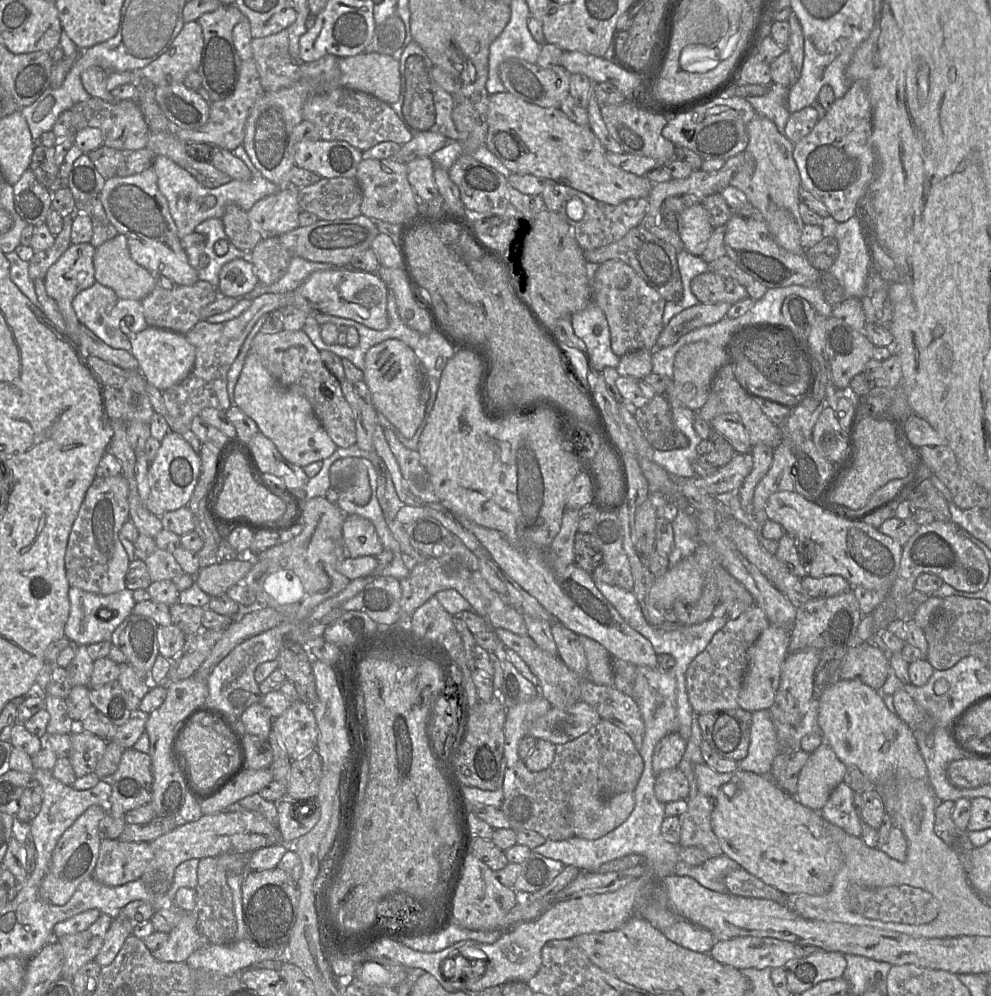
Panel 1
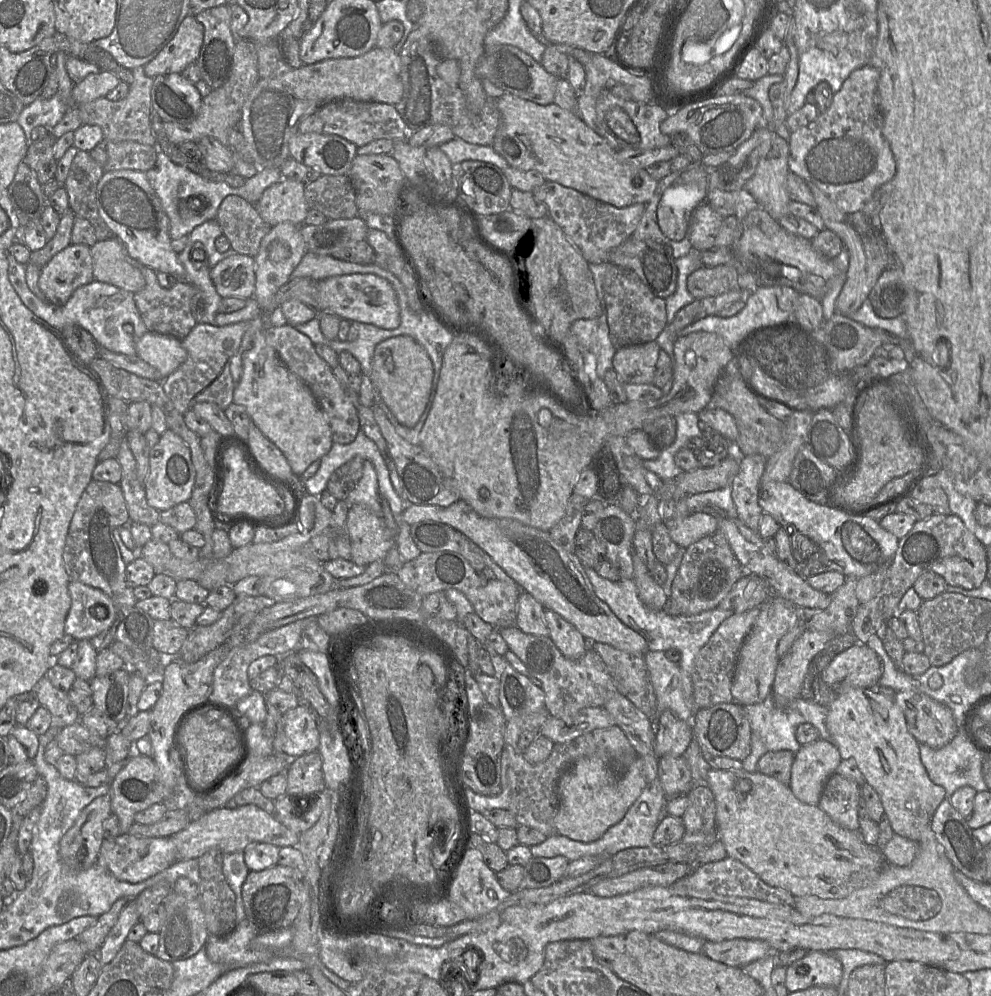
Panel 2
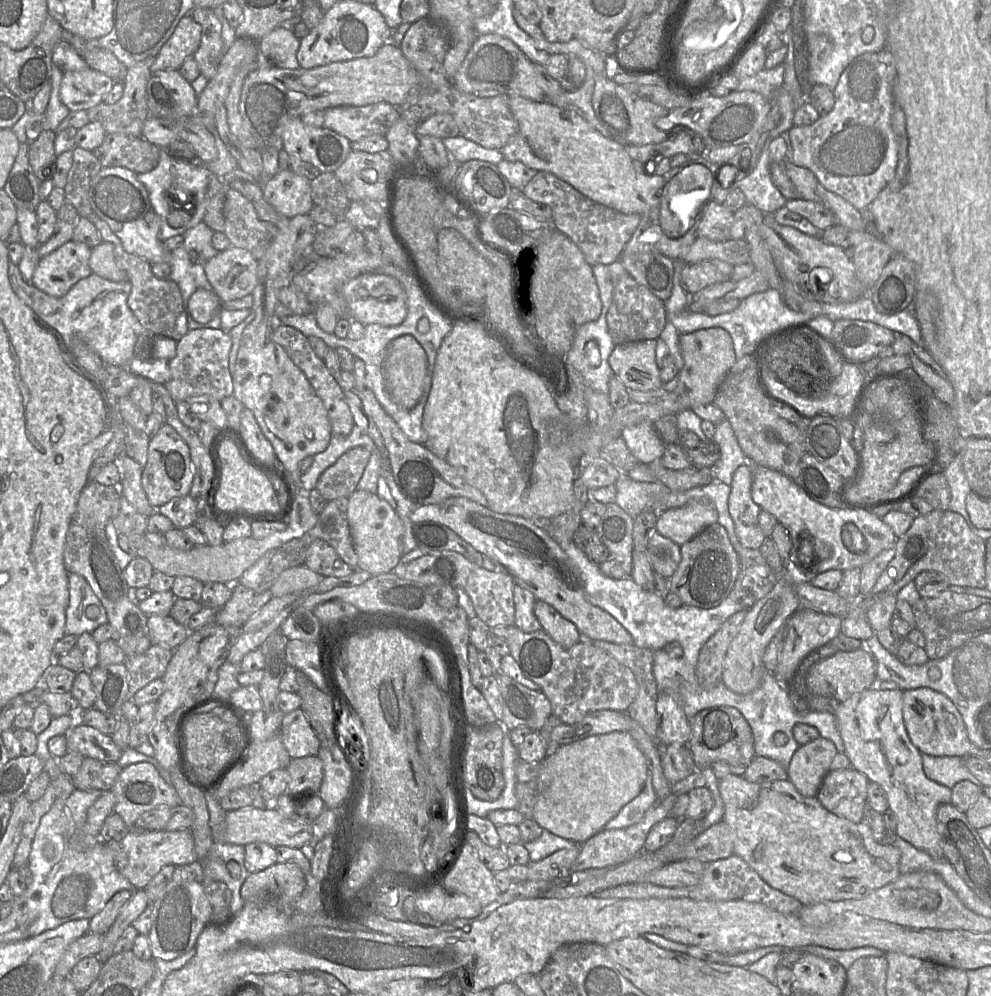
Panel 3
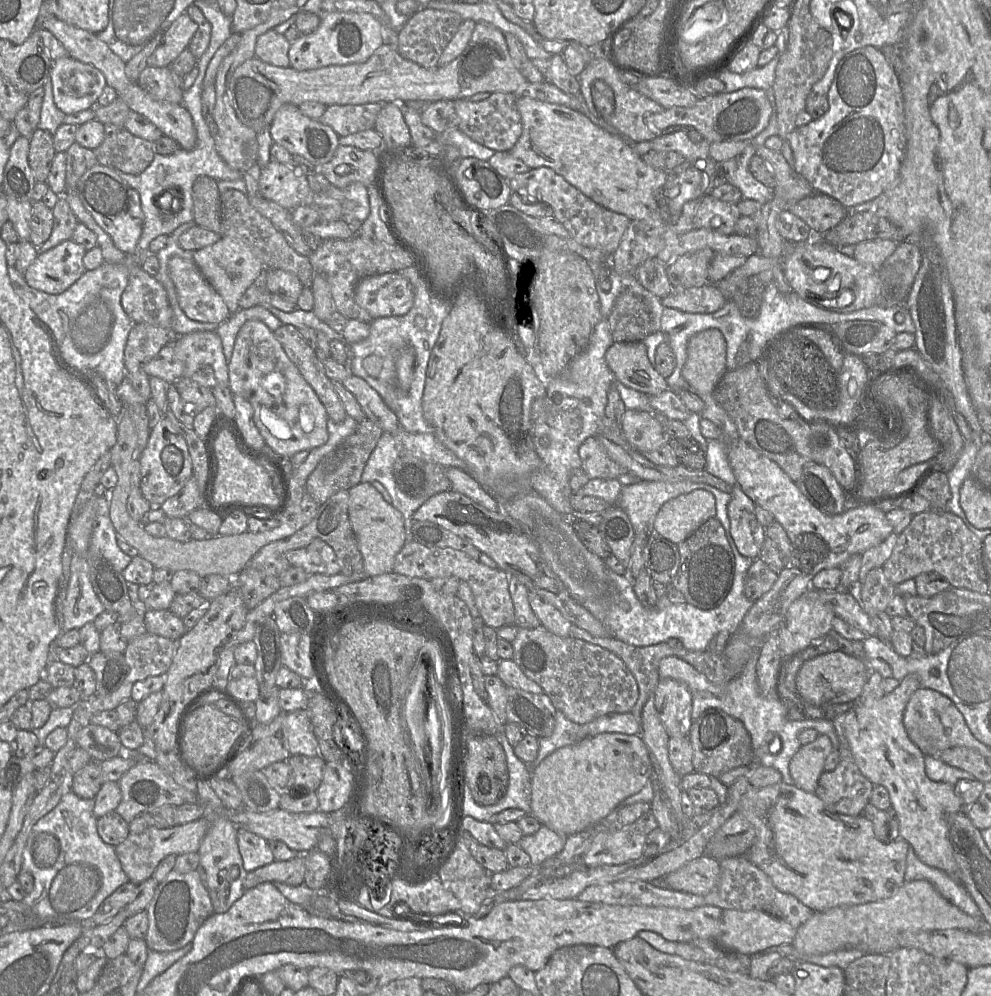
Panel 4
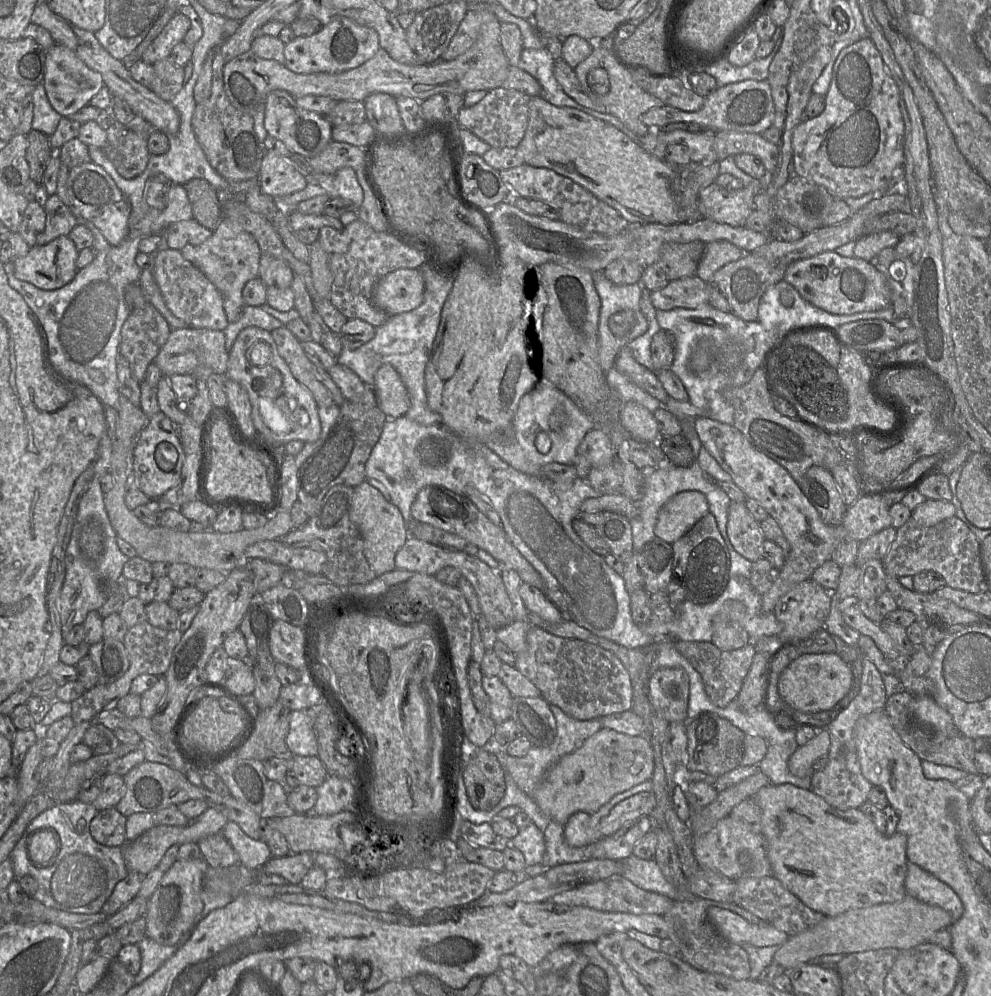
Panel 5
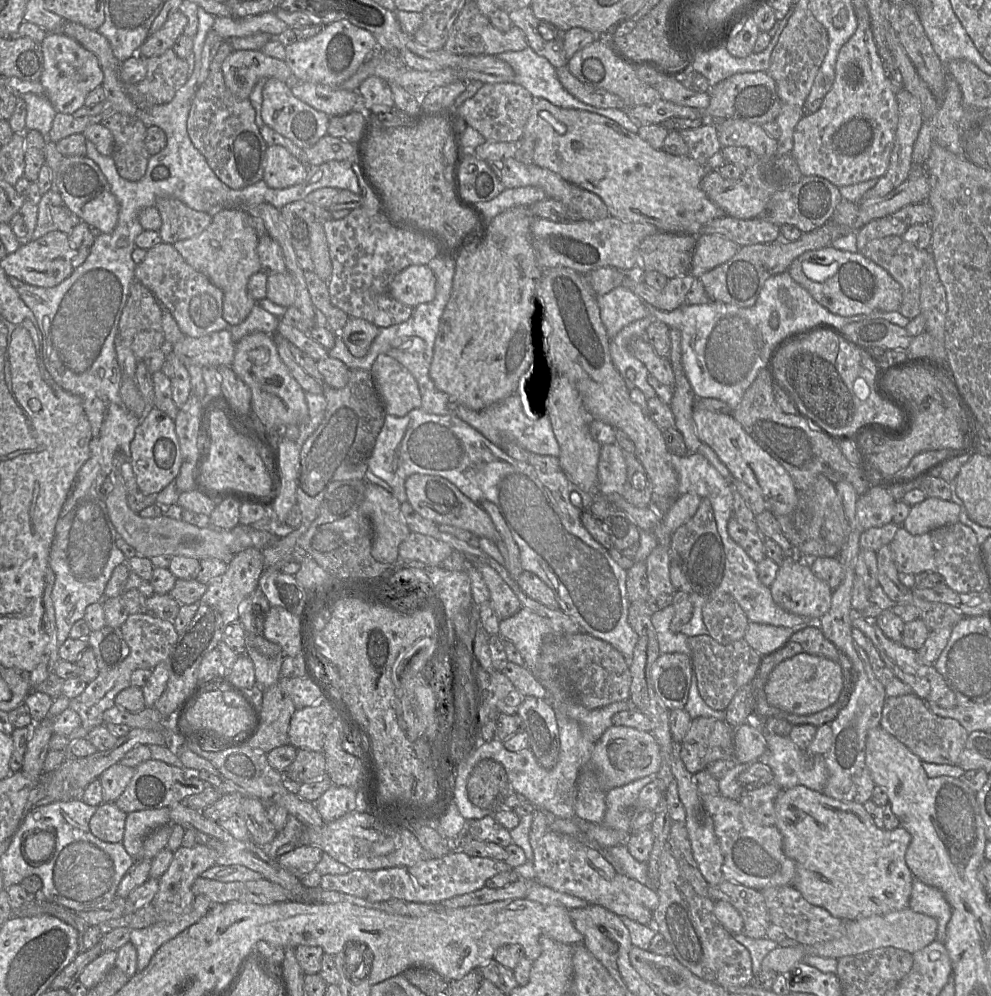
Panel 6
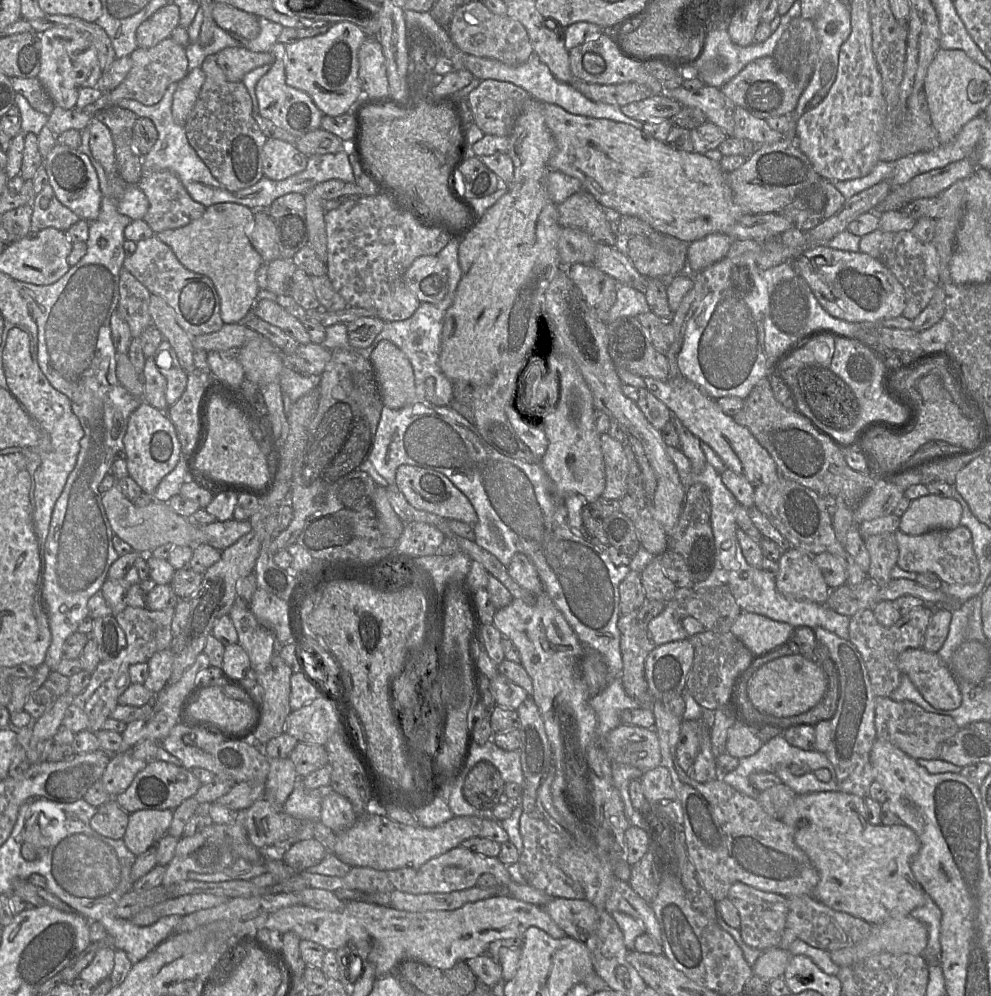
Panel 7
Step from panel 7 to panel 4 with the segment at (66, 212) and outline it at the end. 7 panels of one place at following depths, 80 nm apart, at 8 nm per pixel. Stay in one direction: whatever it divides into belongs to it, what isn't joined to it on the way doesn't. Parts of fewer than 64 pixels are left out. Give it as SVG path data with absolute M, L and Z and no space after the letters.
M58 195L59 199L52 209L53 229L50 237L39 248L39 252L45 252L61 242L71 239L76 225L77 217L73 213L65 197Z

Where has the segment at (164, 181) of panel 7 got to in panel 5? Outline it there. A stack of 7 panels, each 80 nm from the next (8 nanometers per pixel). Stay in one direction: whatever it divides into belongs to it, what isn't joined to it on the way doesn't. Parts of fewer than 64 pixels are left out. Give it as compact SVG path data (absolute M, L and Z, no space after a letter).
M194 218L179 221L160 233L166 237L168 248L181 250L187 245L200 245L205 242L213 231L199 224Z

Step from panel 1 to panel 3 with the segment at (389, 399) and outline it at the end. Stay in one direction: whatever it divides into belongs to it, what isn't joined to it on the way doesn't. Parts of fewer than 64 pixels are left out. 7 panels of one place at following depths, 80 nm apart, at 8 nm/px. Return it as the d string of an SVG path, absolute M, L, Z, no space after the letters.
M401 335L389 343L382 375L394 403L406 410L419 403L424 391L427 367L426 352L412 335Z

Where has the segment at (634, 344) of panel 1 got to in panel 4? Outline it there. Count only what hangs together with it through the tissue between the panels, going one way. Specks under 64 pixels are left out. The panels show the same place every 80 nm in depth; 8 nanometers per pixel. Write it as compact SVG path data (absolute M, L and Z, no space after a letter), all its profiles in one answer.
M630 291L621 293L608 317L608 326L614 343L642 342L652 334L652 317L645 300Z

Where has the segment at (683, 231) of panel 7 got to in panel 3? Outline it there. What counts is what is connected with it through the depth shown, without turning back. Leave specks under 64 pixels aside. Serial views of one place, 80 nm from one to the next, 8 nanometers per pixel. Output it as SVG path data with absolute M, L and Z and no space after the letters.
M508 96L508 105L518 123L517 132L501 148L504 158L522 162L537 171L547 171L564 180L594 202L624 214L643 215L659 206L664 186L662 176L650 175L643 163L632 159L624 145L603 136L576 112L558 107L546 101L536 102L521 96Z

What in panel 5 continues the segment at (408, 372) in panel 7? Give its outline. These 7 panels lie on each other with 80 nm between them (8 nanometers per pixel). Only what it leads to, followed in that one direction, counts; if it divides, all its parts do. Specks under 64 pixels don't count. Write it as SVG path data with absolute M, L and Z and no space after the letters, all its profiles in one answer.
M383 364L376 371L374 379L374 391L382 411L388 418L405 416L410 407L410 398L395 368L390 364Z

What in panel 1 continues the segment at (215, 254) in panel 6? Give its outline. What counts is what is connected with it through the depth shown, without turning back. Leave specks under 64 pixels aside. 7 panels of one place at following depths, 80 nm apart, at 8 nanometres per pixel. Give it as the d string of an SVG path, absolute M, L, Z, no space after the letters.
M248 257L226 263L219 273L220 296L241 298L259 283L255 267Z

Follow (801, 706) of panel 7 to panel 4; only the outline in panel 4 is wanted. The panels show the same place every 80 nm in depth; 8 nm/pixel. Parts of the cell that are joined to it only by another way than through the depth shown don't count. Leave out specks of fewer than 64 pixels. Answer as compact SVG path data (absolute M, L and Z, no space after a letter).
M835 651L804 662L796 677L796 687L799 694L814 706L854 703L862 692L869 672L866 661Z

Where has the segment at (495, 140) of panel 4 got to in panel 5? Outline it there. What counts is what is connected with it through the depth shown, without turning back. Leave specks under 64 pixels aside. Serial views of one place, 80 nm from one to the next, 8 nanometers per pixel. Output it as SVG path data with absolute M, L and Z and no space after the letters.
M503 87L489 90L482 100L473 106L463 106L458 114L456 127L464 128L488 143L491 147L516 148L522 141L528 125L530 96Z

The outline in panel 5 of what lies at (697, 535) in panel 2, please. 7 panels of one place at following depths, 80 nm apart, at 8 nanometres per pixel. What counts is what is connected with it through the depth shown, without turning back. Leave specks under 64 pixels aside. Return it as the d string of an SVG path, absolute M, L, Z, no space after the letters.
M696 490L677 493L661 508L655 526L655 536L673 543L707 512L709 504L706 496Z

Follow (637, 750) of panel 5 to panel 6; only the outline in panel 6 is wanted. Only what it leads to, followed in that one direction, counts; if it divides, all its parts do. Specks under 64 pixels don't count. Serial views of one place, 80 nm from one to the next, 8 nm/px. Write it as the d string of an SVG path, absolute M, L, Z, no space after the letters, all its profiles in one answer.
M612 725L595 744L589 762L583 769L591 770L600 788L608 792L644 777L654 777L660 764L659 746L651 732Z

